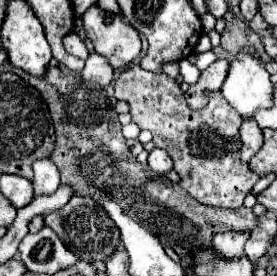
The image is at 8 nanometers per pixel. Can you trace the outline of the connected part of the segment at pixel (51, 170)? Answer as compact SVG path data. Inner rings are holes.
M44 158L44 160L36 160L32 164L32 168L34 168L32 184L34 184L36 196L56 192L56 188L60 186L60 172L58 172L56 164L50 158Z

